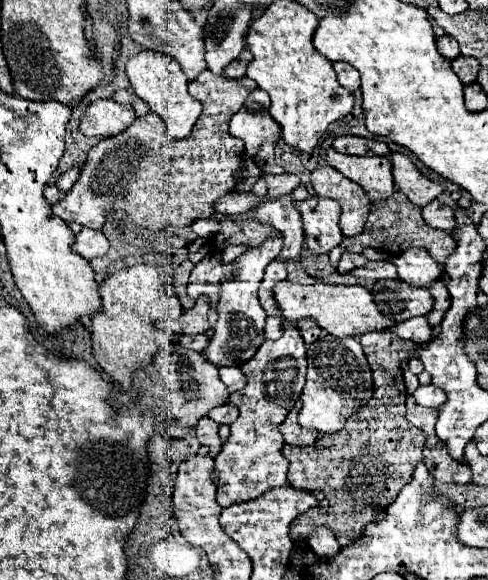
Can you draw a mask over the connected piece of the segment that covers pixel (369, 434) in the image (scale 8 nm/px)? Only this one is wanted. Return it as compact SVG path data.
M383 331L363 335L361 347L373 373L373 399L349 417L347 429L343 429L343 433L323 435L309 447L285 445L283 449L283 455L291 463L287 475L289 483L297 489L307 491L321 489L329 499L329 509L313 507L292 523L290 536L293 539L293 563L299 561L305 551L309 551L307 537L311 535L313 525L331 529L341 547L351 543L357 535L363 533L367 523L383 517L387 505L391 505L407 481L411 481L415 465L423 461L425 433L421 429L415 429L405 419L407 389L403 383L403 371L399 367L399 363L411 355L411 349L417 347L417 343Z

